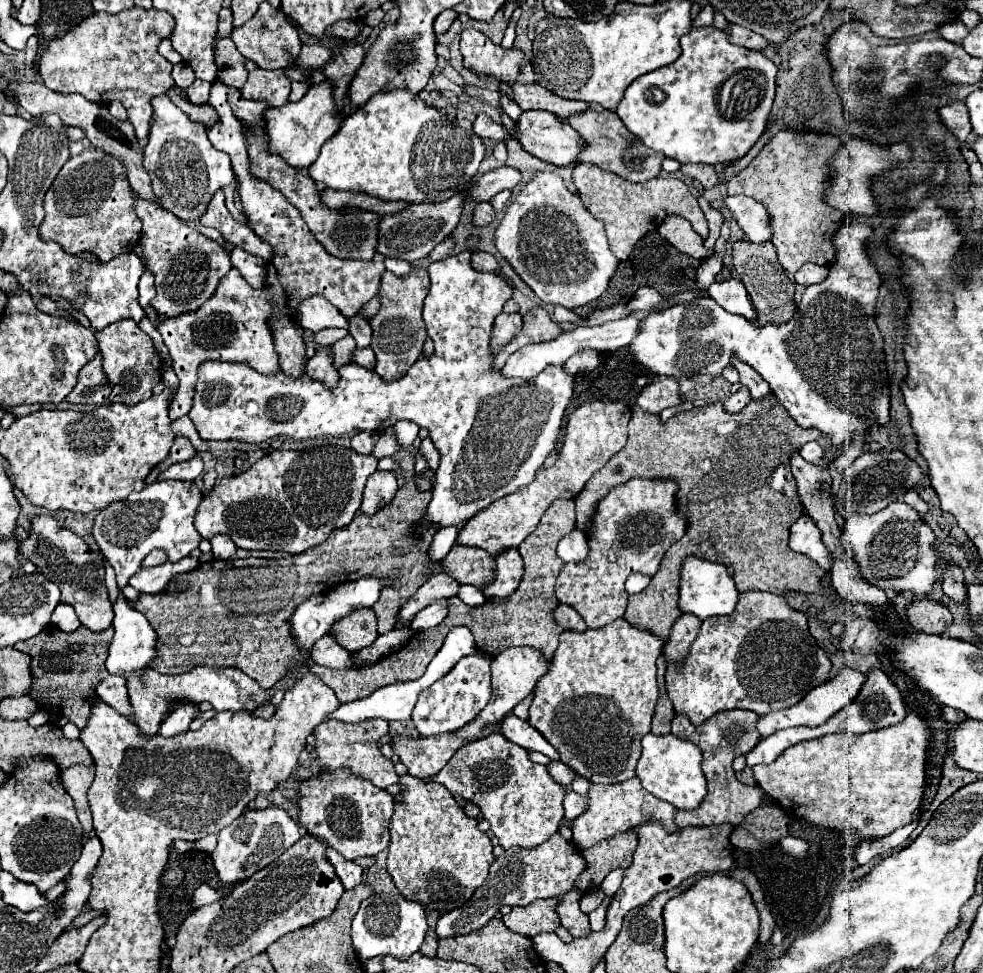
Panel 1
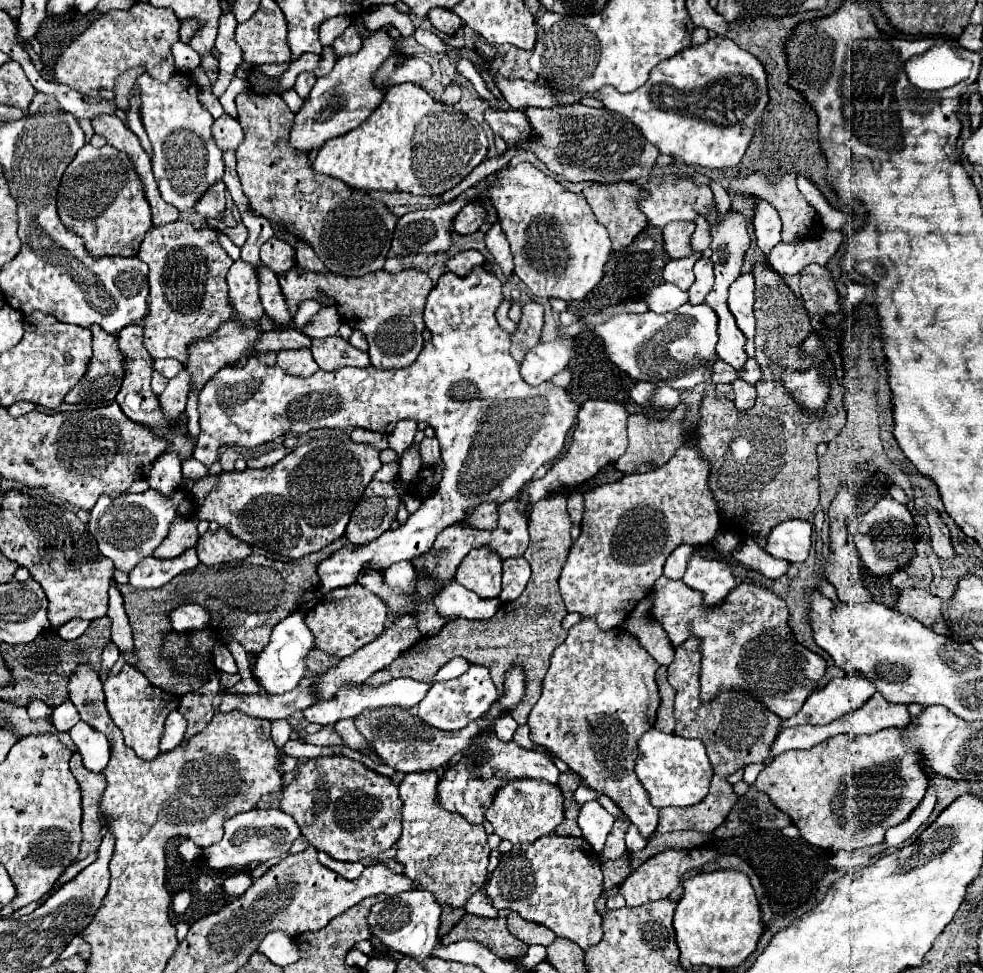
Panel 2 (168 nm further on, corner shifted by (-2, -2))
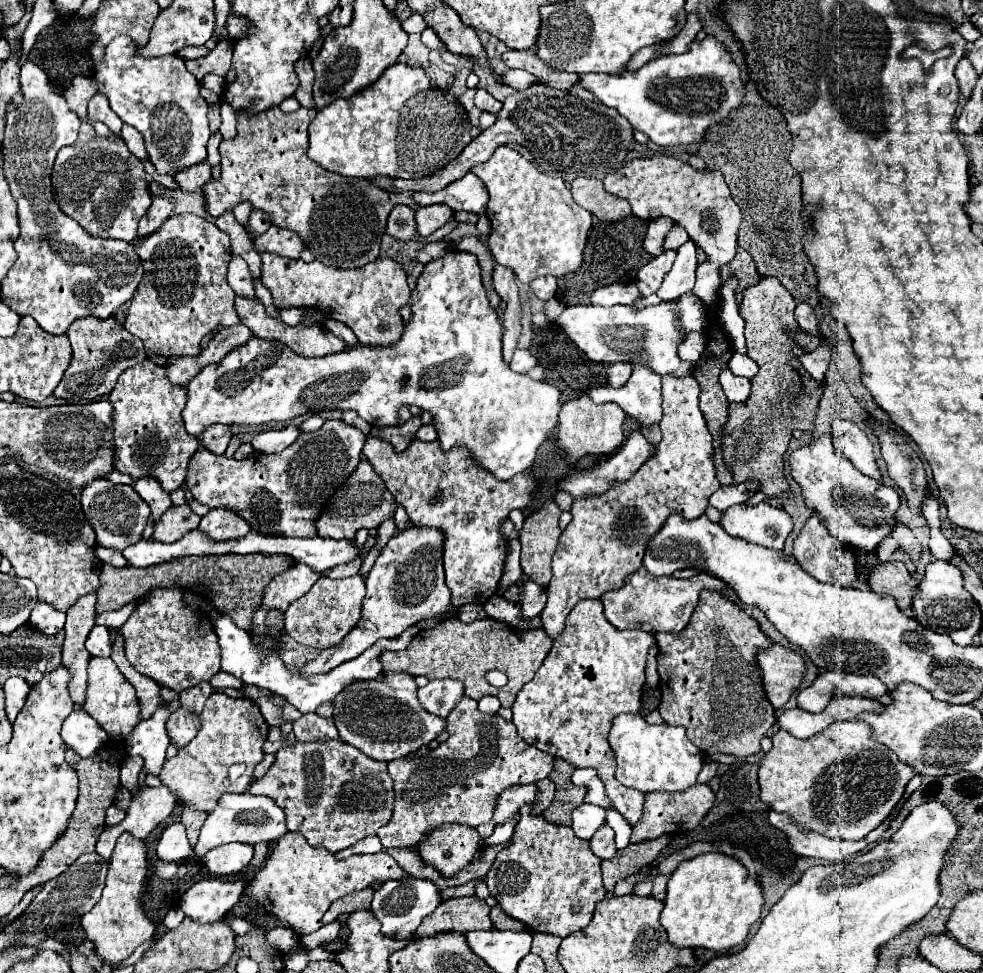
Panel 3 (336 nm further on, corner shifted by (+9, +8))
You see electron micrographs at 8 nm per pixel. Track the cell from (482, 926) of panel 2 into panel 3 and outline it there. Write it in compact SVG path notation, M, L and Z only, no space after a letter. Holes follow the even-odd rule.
M452 898L444 900L424 922L418 926L416 936L434 936L438 932L472 932L472 930L490 930L490 906L476 898Z

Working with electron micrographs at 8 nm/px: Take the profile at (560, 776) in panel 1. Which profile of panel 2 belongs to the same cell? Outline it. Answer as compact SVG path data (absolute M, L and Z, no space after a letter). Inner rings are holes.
M487 732L475 740L479 750L489 750L489 758L477 760L471 754L461 756L459 760L451 762L451 766L445 770L443 780L439 782L439 796L441 796L441 806L451 812L459 812L465 820L471 824L481 824L485 822L485 810L491 804L491 798L497 790L497 786L503 786L507 780L515 778L541 778L551 784L557 784L559 770L555 764L545 756L543 752L537 750L525 750L517 746L515 742L501 742L493 732Z

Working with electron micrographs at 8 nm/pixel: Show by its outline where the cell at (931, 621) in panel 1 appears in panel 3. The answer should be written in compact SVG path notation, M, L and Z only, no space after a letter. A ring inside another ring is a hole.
M884 562L872 568L868 578L870 590L880 594L890 594L900 610L908 610L912 606L912 596L916 592L916 580L906 570L902 562Z

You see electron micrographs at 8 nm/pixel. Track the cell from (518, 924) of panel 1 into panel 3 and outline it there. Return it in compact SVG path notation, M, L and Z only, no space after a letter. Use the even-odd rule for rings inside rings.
M498 904L490 910L490 920L492 920L494 928L498 928L498 930L512 930L512 932L524 932L526 930L526 926L522 926L522 922L516 922L508 914L504 914Z

